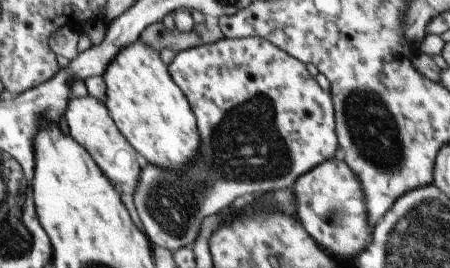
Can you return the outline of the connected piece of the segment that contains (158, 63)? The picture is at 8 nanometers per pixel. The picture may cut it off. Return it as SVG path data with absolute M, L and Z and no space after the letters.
M137 40L133 44L123 46L117 56L109 62L105 74L105 107L109 112L109 116L115 122L115 126L133 148L139 153L149 164L155 164L159 168L165 170L177 170L182 173L185 166L191 166L197 158L199 158L199 146L201 146L201 134L197 130L197 120L193 112L192 106L189 104L185 94L177 88L177 84L171 80L169 76L168 65L161 60L161 53L156 48L151 48Z

